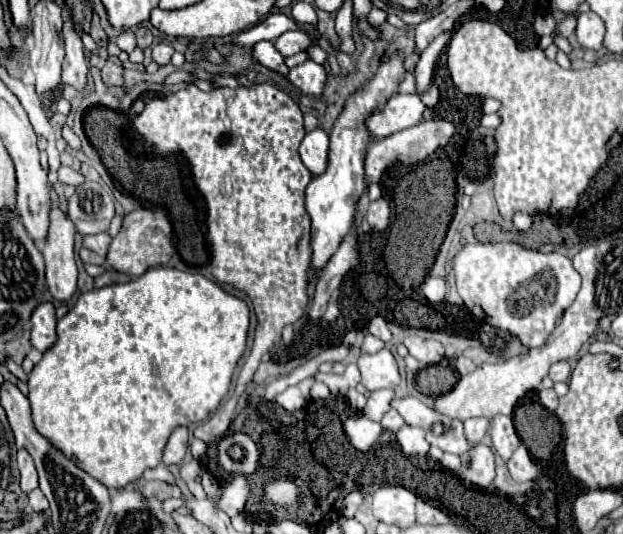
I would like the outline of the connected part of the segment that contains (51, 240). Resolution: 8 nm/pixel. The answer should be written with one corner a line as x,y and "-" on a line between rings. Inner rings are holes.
52,189
52,227
44,247
46,283
56,301
68,301
76,291
76,259
74,259
74,223
58,209
58,195

